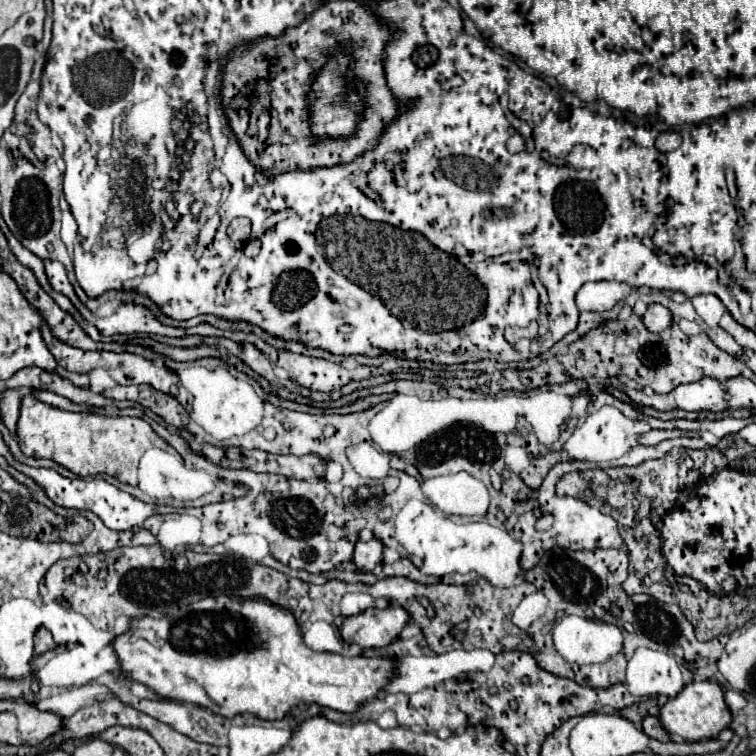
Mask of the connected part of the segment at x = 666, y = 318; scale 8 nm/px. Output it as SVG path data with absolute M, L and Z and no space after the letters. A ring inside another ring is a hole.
M650 304L648 310L646 310L646 314L642 316L642 320L644 320L644 326L646 326L650 332L656 332L656 334L658 334L658 332L670 328L670 324L672 324L672 314L670 314L668 308L664 308L664 306L660 306L660 304Z

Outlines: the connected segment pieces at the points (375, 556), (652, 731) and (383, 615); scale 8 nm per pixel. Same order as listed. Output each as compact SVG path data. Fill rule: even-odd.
M372 538L370 542L356 542L352 562L358 572L372 572L382 562L382 542Z
M646 716L646 718L644 718L644 732L646 732L650 738L660 740L660 742L668 742L668 740L670 740L668 732L662 728L660 720L654 718L654 716Z
M388 606L384 610L368 608L358 616L346 618L340 634L346 642L354 642L360 648L382 648L396 640L408 622L410 614L400 606Z

